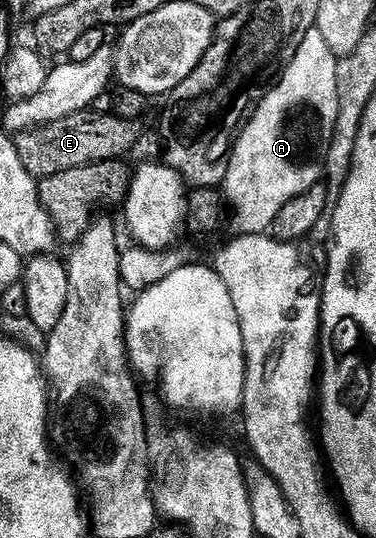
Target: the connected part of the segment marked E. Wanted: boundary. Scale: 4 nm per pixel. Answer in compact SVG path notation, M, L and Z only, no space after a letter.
M92 109L83 110L79 114L72 114L63 120L55 120L46 126L36 126L33 130L24 130L22 134L16 135L17 151L19 160L23 160L23 168L35 179L47 176L59 176L59 172L71 172L71 168L83 168L94 166L96 162L112 162L124 159L125 153L133 146L137 138L137 126L131 122L124 122L119 117L109 114L93 114Z

